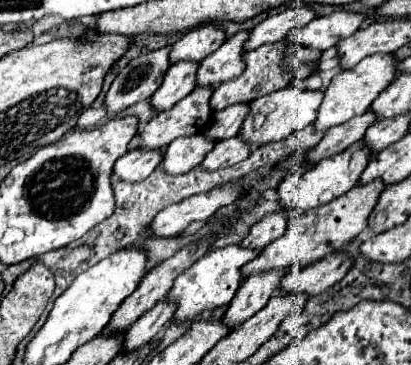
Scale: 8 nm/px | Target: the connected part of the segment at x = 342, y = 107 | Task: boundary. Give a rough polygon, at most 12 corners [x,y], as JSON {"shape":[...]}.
{"shape":[[373,54],[333,76],[313,128],[369,110],[395,78],[391,54]]}

